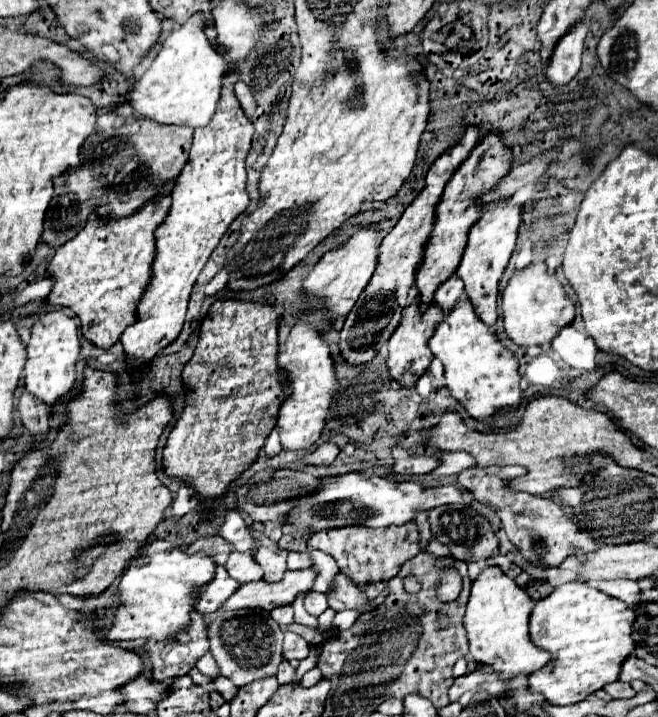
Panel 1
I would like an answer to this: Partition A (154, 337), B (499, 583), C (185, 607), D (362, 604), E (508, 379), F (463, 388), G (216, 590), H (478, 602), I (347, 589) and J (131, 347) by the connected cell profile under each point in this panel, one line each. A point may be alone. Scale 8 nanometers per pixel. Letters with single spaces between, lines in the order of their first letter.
A J
B H
C
D I
E F
G

